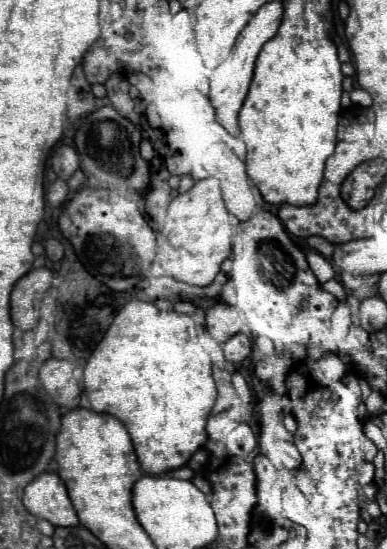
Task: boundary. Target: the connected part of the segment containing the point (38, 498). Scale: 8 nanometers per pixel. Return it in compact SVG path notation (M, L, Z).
M42 474L30 482L24 488L22 504L30 514L52 522L58 528L80 524L68 492L56 474Z

